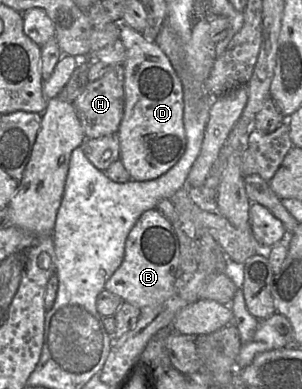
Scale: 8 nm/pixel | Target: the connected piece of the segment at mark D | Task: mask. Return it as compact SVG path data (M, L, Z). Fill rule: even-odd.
M120 22L119 39L126 50L124 61L125 105L117 132L120 160L132 180L153 180L172 168L181 158L186 148L183 124L183 87L170 60L154 41L149 41L143 33L134 30L123 22Z

